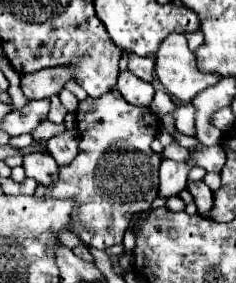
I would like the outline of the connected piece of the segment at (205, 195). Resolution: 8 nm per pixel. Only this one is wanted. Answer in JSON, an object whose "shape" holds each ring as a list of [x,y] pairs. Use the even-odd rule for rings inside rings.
{"shape":[[[202,180],[188,182],[186,188],[188,188],[188,192],[192,194],[198,212],[200,212],[200,214],[208,214],[208,210],[212,208],[212,202],[214,202],[214,198],[212,198],[212,190],[210,190]]]}

